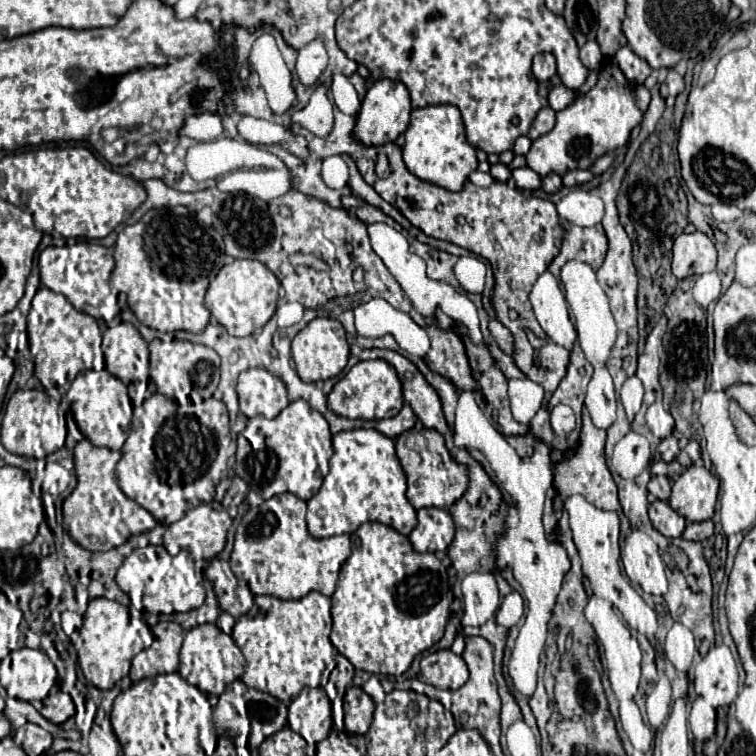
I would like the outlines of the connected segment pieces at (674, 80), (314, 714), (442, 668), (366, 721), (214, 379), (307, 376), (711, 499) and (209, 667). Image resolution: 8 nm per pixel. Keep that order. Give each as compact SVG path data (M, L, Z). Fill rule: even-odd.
M669 69L669 73L667 73L667 79L665 79L665 83L661 85L661 95L663 97L677 97L679 93L683 91L683 77L677 73L677 71L673 71L673 69Z
M305 687L289 705L289 727L309 745L323 741L333 729L331 701L321 687Z
M439 649L421 659L419 679L437 689L459 689L469 679L469 671L463 657L451 649Z
M349 687L343 697L343 709L345 731L351 735L365 735L373 719L373 699L361 687Z
M153 339L149 343L151 353L151 379L157 385L157 391L169 399L187 399L195 389L203 399L209 399L219 383L219 357L211 347L195 345L191 341L163 341Z
M317 317L309 321L291 341L291 355L295 361L297 375L307 383L327 381L335 375L339 375L349 359L349 345L345 339L345 329L337 319L331 317Z
M689 467L673 483L669 505L687 521L699 523L713 517L717 503L719 479L705 467Z
M211 623L197 625L185 635L179 658L180 665L176 672L179 672L181 677L185 677L189 685L197 685L197 689L217 697L225 691L229 683L239 679L245 671L245 657L241 649L235 645L235 641L229 635L225 635L217 625L211 625Z

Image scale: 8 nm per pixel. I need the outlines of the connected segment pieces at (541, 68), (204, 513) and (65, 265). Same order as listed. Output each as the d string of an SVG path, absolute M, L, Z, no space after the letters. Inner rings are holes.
M539 53L533 59L533 75L537 81L547 81L549 77L555 75L555 71L557 71L557 63L551 53Z
M211 501L207 505L191 509L183 519L169 525L163 535L163 545L169 551L169 555L177 555L181 549L187 549L193 555L193 559L211 559L225 547L225 537L229 527L231 527L231 517L227 509L221 503Z
M78 240L73 245L63 245L63 247L55 247L55 245L45 247L39 253L41 283L49 287L51 291L65 295L67 301L77 311L83 311L95 319L108 322L122 311L118 305L118 297L123 291L111 287L111 281L109 281L109 275L115 267L113 252L113 247L103 247L99 243L87 243L86 240Z

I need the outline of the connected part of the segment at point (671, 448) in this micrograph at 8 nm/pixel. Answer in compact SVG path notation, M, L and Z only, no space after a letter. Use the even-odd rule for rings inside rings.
M671 435L671 437L665 437L665 439L659 443L657 451L659 451L659 457L661 457L665 463L671 463L671 461L677 457L677 453L679 453L677 439L675 439L673 435Z

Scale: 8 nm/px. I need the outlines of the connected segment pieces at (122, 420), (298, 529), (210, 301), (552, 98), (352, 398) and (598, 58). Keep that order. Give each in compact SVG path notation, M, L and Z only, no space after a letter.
M105 369L101 373L86 370L75 377L71 389L68 390L60 406L67 408L66 413L71 412L75 417L75 423L83 433L83 439L91 441L95 447L119 451L122 456L121 449L131 431L133 415L141 411L141 406L132 405L127 386L121 380L115 379L111 373L107 373Z
M283 493L283 495L275 495L267 499L259 507L251 507L243 515L235 531L235 545L231 551L229 565L235 577L239 581L245 581L245 585L249 587L253 595L273 595L279 599L301 599L311 591L319 591L327 597L333 595L339 569L345 563L345 559L351 555L351 541L349 541L349 535L335 535L329 539L311 537L305 523L305 511L307 511L305 501L301 501L299 497L291 493Z
M237 259L229 265L223 265L217 277L209 283L205 307L229 331L229 335L247 337L261 329L275 313L277 291L279 281L263 263L251 259Z
M559 85L549 93L549 107L553 111L561 111L561 109L569 107L575 99L577 99L577 91L573 91L573 89L565 87L565 85Z
M375 359L375 361L359 361L357 365L353 365L345 377L341 377L331 393L327 395L327 407L339 415L339 417L347 417L347 419L361 419L361 421L371 421L371 419L389 419L393 415L397 415L403 407L403 389L401 389L401 381L395 373L395 369L383 361L383 359Z
M589 41L581 47L581 61L587 69L599 69L603 61L603 53L599 51L597 41Z

